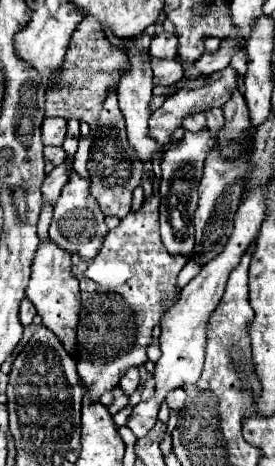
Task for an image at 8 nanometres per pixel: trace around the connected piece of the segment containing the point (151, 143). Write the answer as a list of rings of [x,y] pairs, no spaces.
[[[141,34],[137,38],[129,38],[125,42],[137,42],[137,50],[133,50],[133,58],[129,58],[131,68],[129,74],[125,74],[125,78],[121,80],[121,88],[117,88],[117,96],[119,96],[119,108],[127,120],[127,138],[129,138],[129,146],[135,150],[135,156],[139,162],[147,164],[151,162],[151,158],[155,158],[157,154],[165,154],[167,150],[175,148],[179,144],[179,140],[167,142],[167,144],[159,144],[157,140],[153,140],[149,136],[149,118],[151,118],[151,88],[153,88],[153,70],[151,70],[151,60],[149,60],[149,42],[152,37],[149,34]]]

